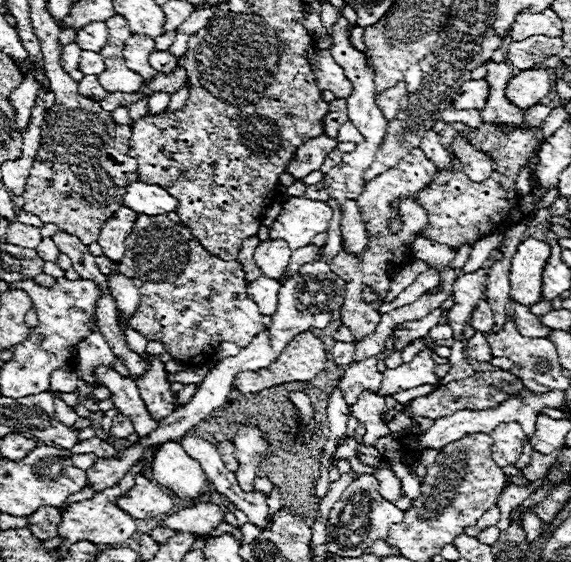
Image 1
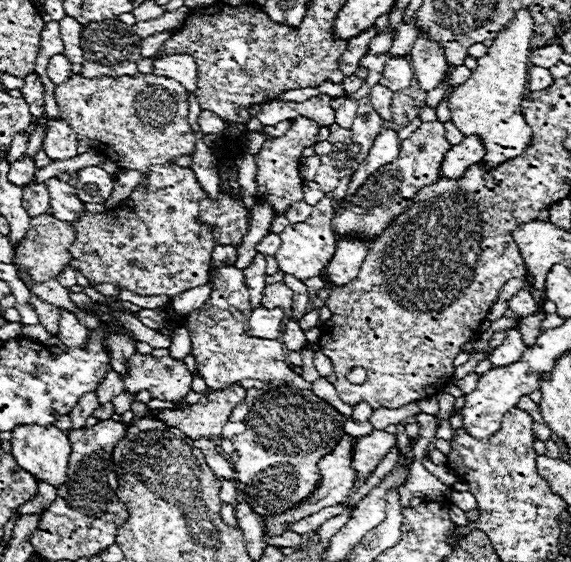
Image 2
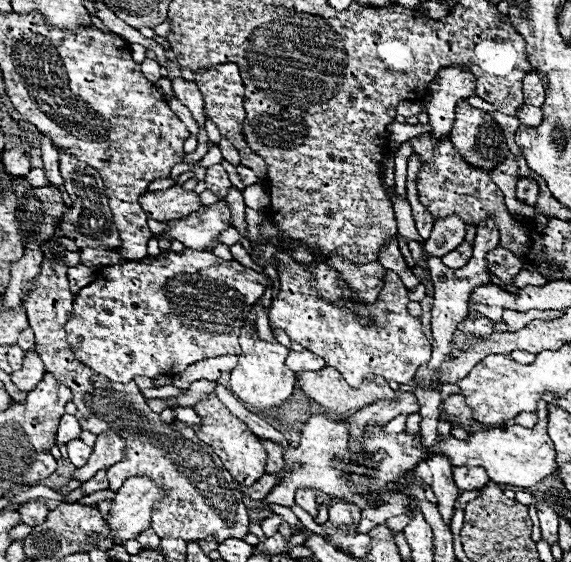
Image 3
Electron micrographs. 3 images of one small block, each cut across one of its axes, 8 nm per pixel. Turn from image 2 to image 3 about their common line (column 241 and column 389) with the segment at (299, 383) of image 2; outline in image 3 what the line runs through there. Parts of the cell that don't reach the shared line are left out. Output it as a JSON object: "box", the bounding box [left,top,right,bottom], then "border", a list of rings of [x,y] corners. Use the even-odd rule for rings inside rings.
{"box":[270,250,430,388],"border":[[[280,250],[276,254],[276,266],[282,288],[278,296],[272,298],[270,328],[284,330],[294,342],[300,342],[310,352],[322,356],[326,366],[336,368],[350,386],[358,388],[370,374],[396,380],[398,384],[410,384],[418,366],[430,360],[430,340],[424,334],[422,320],[408,314],[408,288],[396,272],[386,270],[378,300],[366,304],[356,300],[340,274],[324,262],[306,266]],[[338,302],[364,306],[370,312],[370,324],[362,324],[354,310],[342,308]]]}

